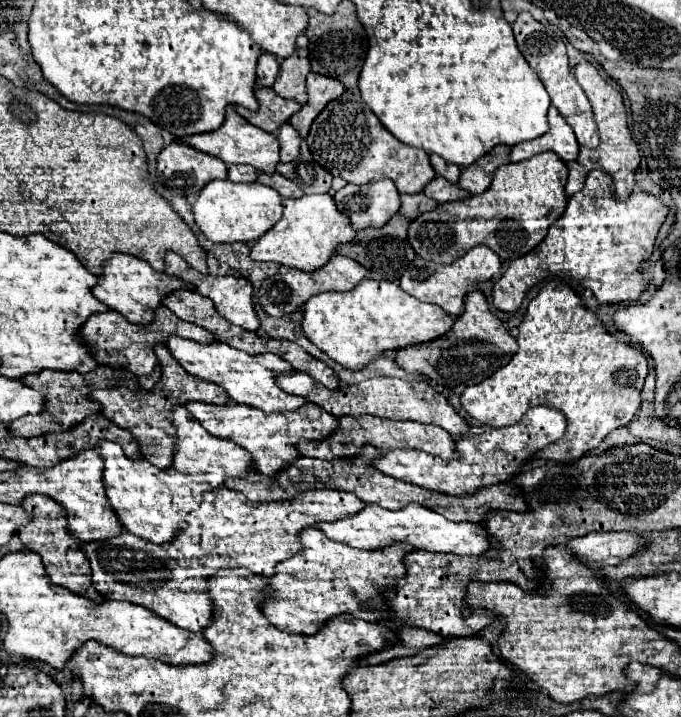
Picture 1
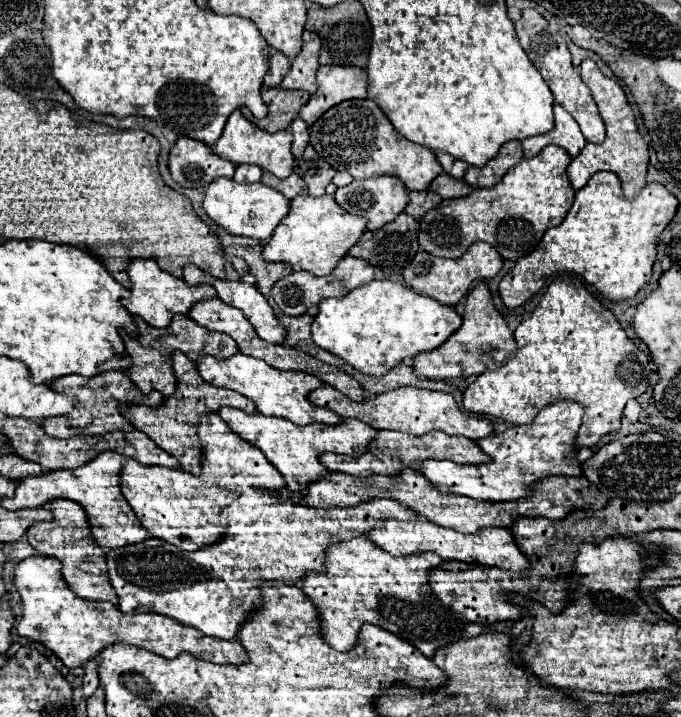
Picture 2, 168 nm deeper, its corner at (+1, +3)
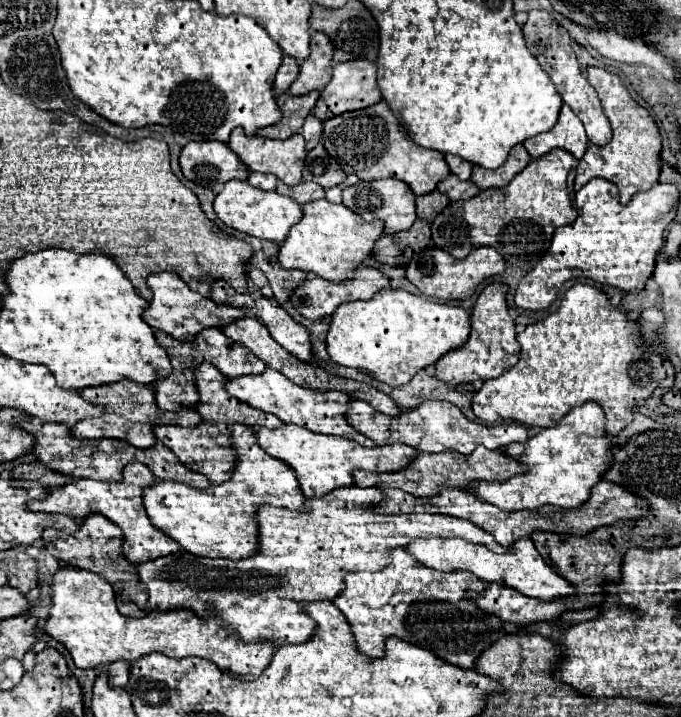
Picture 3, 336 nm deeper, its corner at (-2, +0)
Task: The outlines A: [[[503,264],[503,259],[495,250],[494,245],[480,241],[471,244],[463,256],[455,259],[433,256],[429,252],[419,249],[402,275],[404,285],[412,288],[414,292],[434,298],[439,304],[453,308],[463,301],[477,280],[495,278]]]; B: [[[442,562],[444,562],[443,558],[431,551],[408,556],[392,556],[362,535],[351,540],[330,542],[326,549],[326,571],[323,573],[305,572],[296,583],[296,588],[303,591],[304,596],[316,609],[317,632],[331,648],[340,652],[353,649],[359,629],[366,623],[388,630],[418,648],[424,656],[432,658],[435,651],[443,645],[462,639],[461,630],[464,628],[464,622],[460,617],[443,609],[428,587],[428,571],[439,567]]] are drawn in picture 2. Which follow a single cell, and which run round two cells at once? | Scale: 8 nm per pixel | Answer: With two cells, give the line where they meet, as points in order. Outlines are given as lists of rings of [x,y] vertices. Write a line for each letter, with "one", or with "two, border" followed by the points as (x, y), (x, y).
A: one
B: one

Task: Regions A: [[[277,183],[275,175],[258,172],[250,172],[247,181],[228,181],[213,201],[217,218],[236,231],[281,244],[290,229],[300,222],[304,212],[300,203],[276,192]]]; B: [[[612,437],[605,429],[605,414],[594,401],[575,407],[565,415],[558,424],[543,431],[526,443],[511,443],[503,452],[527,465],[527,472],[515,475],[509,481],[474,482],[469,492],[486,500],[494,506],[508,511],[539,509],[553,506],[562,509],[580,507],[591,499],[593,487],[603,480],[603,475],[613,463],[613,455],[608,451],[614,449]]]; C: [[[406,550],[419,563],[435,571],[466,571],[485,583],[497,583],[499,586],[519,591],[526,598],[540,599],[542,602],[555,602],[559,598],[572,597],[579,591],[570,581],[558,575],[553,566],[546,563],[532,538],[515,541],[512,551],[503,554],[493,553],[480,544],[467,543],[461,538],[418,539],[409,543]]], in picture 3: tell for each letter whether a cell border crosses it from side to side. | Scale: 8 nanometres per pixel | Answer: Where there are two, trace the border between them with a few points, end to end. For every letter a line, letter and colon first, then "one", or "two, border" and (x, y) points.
A: two, border (246, 182), (265, 190), (274, 190)
B: one
C: one

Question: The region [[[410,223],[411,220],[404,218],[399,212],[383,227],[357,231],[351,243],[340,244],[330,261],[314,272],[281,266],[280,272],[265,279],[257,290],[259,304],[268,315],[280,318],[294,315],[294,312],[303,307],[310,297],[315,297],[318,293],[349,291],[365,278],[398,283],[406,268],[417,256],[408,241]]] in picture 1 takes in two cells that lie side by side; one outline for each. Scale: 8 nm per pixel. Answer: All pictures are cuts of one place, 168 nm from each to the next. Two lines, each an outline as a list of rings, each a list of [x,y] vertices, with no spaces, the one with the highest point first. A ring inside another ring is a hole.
[[[400,212],[388,220],[383,227],[367,228],[357,231],[351,243],[340,244],[335,254],[350,257],[353,261],[360,263],[361,267],[367,270],[367,278],[372,280],[385,280],[399,282],[406,268],[414,261],[417,253],[410,246],[408,231],[411,220],[404,218]]]
[[[334,254],[326,265],[314,272],[281,266],[280,272],[263,281],[262,286],[257,290],[257,299],[264,312],[271,317],[280,318],[294,315],[294,312],[303,307],[310,297],[315,297],[318,293],[349,291],[357,287],[365,278],[367,278],[367,270],[361,267],[360,263],[350,257]]]

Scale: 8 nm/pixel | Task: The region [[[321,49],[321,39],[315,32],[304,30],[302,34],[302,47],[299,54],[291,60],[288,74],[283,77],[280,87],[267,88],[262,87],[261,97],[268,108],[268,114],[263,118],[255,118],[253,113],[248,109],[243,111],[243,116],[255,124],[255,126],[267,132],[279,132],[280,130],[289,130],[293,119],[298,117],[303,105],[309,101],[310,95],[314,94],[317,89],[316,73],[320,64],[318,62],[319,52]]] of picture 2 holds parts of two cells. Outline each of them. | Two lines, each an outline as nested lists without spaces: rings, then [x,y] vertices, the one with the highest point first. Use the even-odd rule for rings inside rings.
[[[304,30],[299,54],[291,60],[288,74],[283,77],[280,88],[285,90],[304,90],[312,95],[317,89],[316,73],[321,49],[321,39],[315,32]]]
[[[262,87],[261,97],[268,108],[268,114],[263,118],[255,118],[248,109],[243,116],[255,126],[267,132],[289,130],[293,119],[298,117],[303,105],[309,101],[310,94],[304,90],[285,90],[280,87]]]

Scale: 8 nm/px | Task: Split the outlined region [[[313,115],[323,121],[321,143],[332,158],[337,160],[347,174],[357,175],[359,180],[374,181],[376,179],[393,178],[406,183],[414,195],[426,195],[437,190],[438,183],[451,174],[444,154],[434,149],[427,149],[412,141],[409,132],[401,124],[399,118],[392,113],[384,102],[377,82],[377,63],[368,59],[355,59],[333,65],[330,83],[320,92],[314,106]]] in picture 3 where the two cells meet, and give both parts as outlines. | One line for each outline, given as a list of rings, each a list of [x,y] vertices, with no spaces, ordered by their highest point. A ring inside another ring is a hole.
[[[355,59],[333,65],[333,75],[330,83],[320,92],[314,106],[313,115],[323,122],[342,113],[366,109],[383,100],[377,82],[377,63],[368,59]]]
[[[384,100],[366,109],[349,111],[324,121],[321,143],[347,174],[354,173],[362,181],[400,179],[417,196],[437,190],[438,183],[451,174],[444,154],[414,143]]]

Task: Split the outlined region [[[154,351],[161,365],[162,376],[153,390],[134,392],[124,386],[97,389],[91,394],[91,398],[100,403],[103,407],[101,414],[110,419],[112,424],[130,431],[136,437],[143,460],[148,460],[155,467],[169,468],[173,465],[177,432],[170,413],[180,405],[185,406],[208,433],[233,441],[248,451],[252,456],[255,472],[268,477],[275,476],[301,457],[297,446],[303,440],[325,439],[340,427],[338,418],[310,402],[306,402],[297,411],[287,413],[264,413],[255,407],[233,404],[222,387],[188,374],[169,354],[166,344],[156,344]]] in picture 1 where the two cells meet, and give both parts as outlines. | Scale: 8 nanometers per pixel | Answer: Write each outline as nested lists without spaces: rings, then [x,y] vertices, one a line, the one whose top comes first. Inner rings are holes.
[[[166,344],[154,346],[158,356],[162,376],[153,390],[141,390],[139,392],[121,386],[110,389],[97,389],[91,394],[91,398],[98,401],[103,407],[101,414],[110,419],[112,424],[118,425],[126,431],[130,431],[138,440],[143,460],[148,460],[155,467],[169,468],[173,465],[174,448],[176,443],[176,428],[173,426],[173,418],[170,413],[177,406],[185,406],[185,403],[199,401],[214,405],[227,405],[231,403],[227,391],[211,381],[203,381],[198,377],[188,374],[180,363],[176,362],[172,354],[169,354]]]
[[[191,401],[185,403],[186,410],[195,416],[197,422],[214,437],[237,443],[252,456],[255,472],[264,476],[275,476],[277,472],[300,458],[297,446],[303,440],[317,441],[329,437],[340,427],[338,418],[322,407],[306,402],[297,411],[287,413],[264,413],[248,405],[233,404],[214,405]]]

